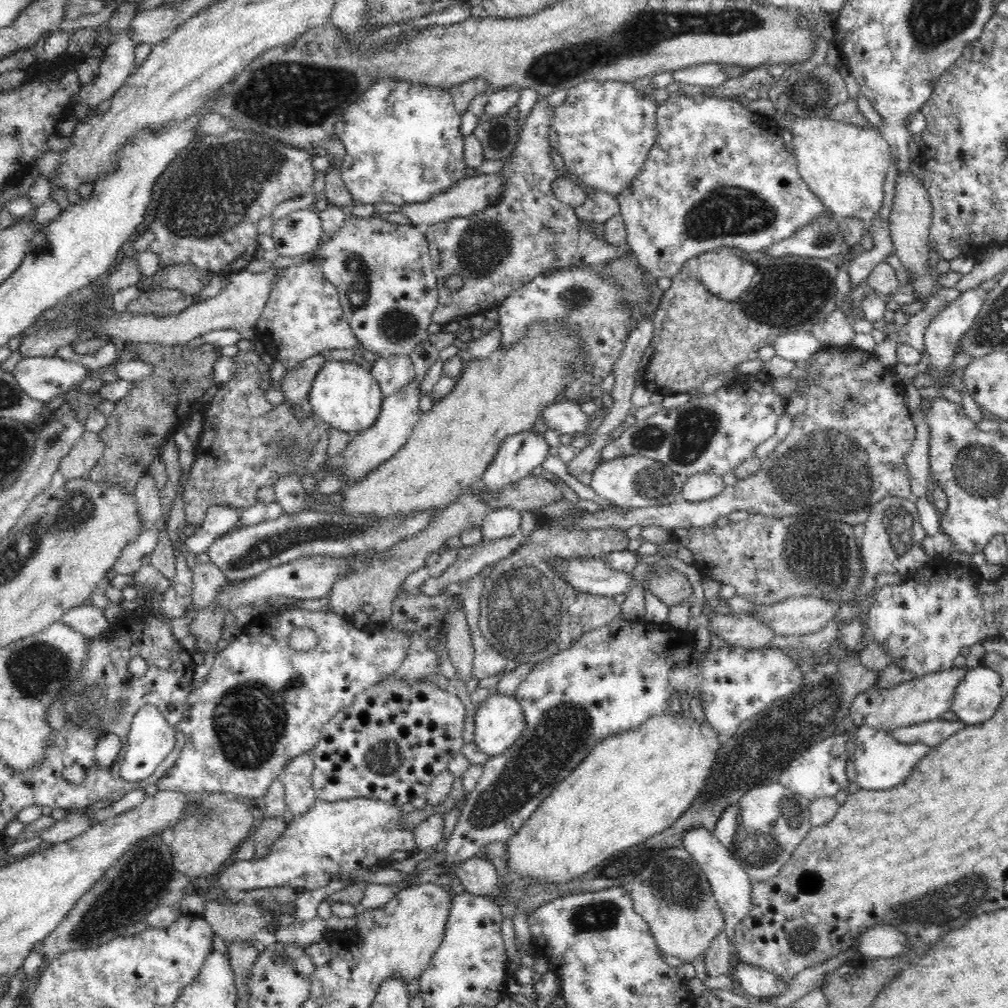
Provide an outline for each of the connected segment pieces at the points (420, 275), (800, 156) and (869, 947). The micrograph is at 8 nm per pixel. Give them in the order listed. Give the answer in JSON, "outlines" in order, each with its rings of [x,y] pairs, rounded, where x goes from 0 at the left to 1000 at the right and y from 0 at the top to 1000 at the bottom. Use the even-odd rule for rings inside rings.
{"outlines":[[[[345,213],[333,234],[318,240],[311,258],[333,285],[357,347],[367,347],[374,354],[406,352],[427,335],[425,323],[435,305],[436,291],[421,226]]],[[[821,115],[817,117],[790,117],[785,129],[787,135],[787,153],[791,160],[793,173],[802,183],[804,188],[817,201],[819,207],[831,216],[840,214],[852,216],[858,221],[858,230],[864,230],[866,234],[866,246],[851,253],[841,262],[844,285],[852,283],[860,278],[861,273],[879,256],[888,250],[888,246],[883,234],[882,219],[871,216],[871,210],[875,206],[875,196],[877,194],[877,178],[879,169],[884,159],[883,145],[875,137],[874,131],[867,125],[855,127],[848,123],[840,123],[831,119],[825,119]]],[[[869,916],[852,929],[849,942],[858,949],[891,949],[901,938],[899,928],[881,916]]]]}

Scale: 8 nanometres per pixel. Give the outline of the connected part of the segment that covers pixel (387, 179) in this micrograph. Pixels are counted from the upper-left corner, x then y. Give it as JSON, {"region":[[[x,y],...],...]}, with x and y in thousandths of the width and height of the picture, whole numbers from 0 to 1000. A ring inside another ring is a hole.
{"region":[[[389,78],[371,81],[364,91],[346,103],[332,125],[331,133],[343,148],[343,157],[337,161],[338,176],[350,200],[370,203],[387,200],[395,204],[418,201],[460,178],[463,168],[456,116],[444,88]]]}

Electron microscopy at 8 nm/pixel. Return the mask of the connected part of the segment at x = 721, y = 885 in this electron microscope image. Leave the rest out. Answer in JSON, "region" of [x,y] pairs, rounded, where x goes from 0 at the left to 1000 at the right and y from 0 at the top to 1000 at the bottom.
{"region":[[[685,821],[677,831],[677,838],[700,867],[711,893],[711,898],[716,904],[718,914],[720,914],[719,926],[723,933],[726,933],[730,918],[742,909],[744,901],[746,901],[746,875],[742,866],[711,832],[708,824],[704,825],[700,821]]]}

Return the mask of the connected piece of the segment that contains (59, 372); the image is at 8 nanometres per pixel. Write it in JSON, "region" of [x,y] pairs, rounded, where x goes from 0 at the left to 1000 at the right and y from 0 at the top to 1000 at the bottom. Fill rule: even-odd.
{"region":[[[26,354],[17,359],[12,370],[22,389],[25,389],[34,397],[41,397],[42,399],[53,398],[56,400],[60,398],[60,391],[66,390],[69,387],[73,387],[75,383],[79,383],[81,377],[86,374],[88,367],[91,366],[85,365],[80,360],[60,354]]]}

